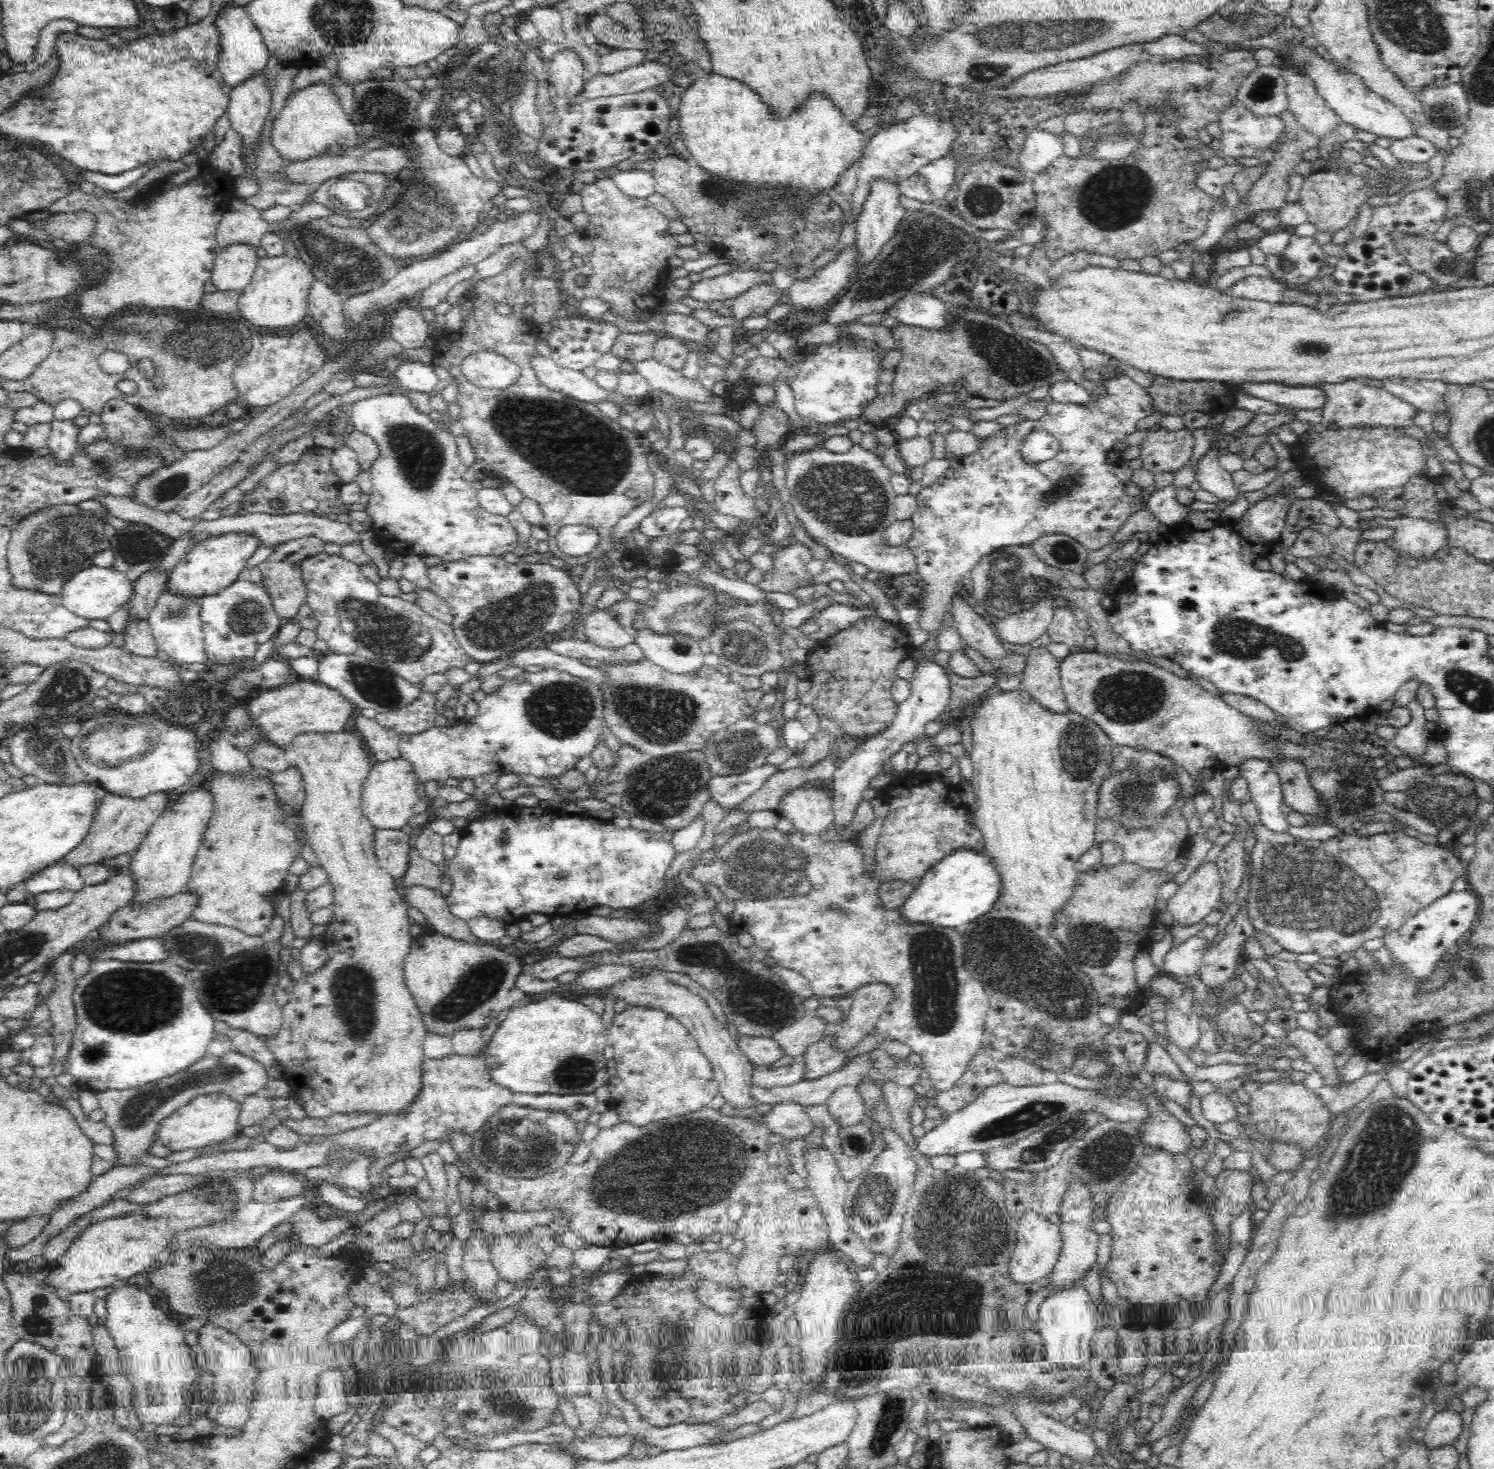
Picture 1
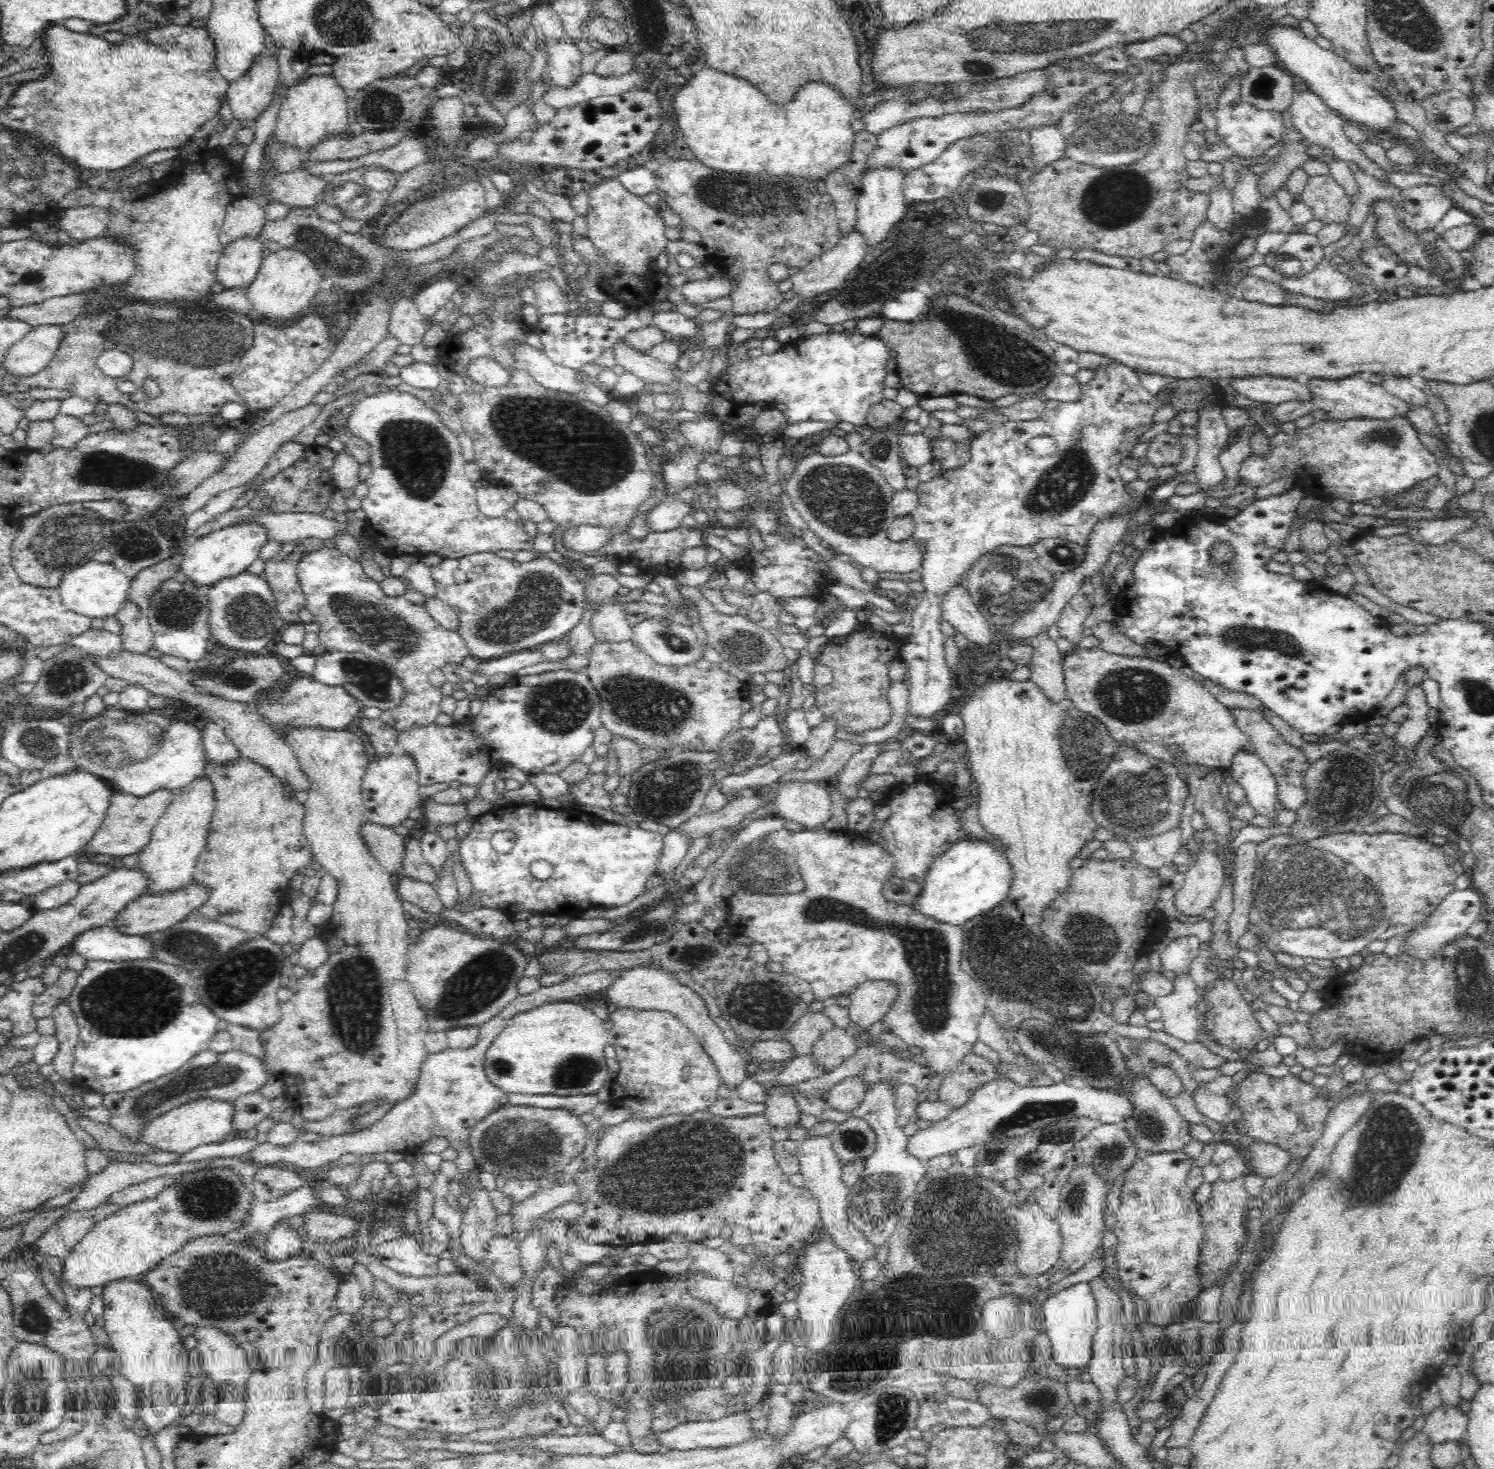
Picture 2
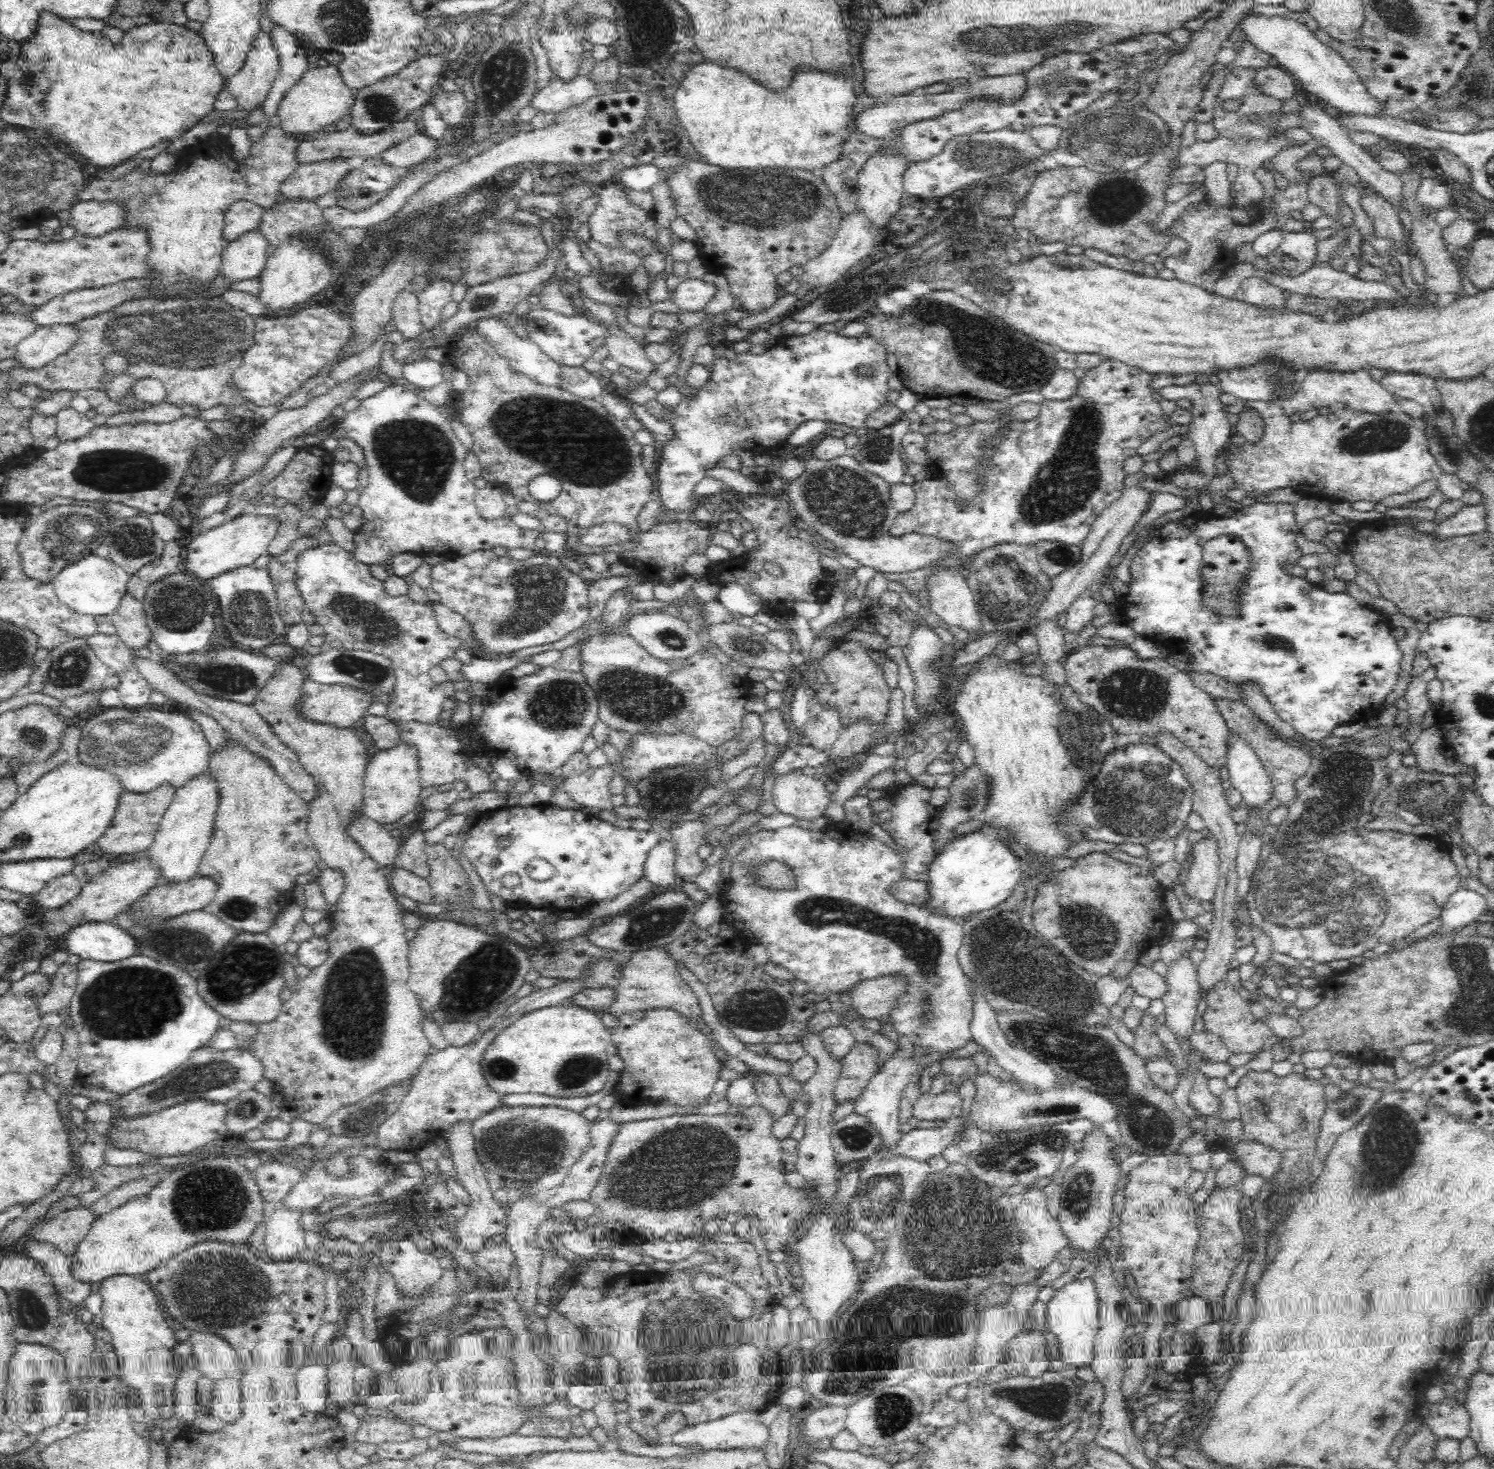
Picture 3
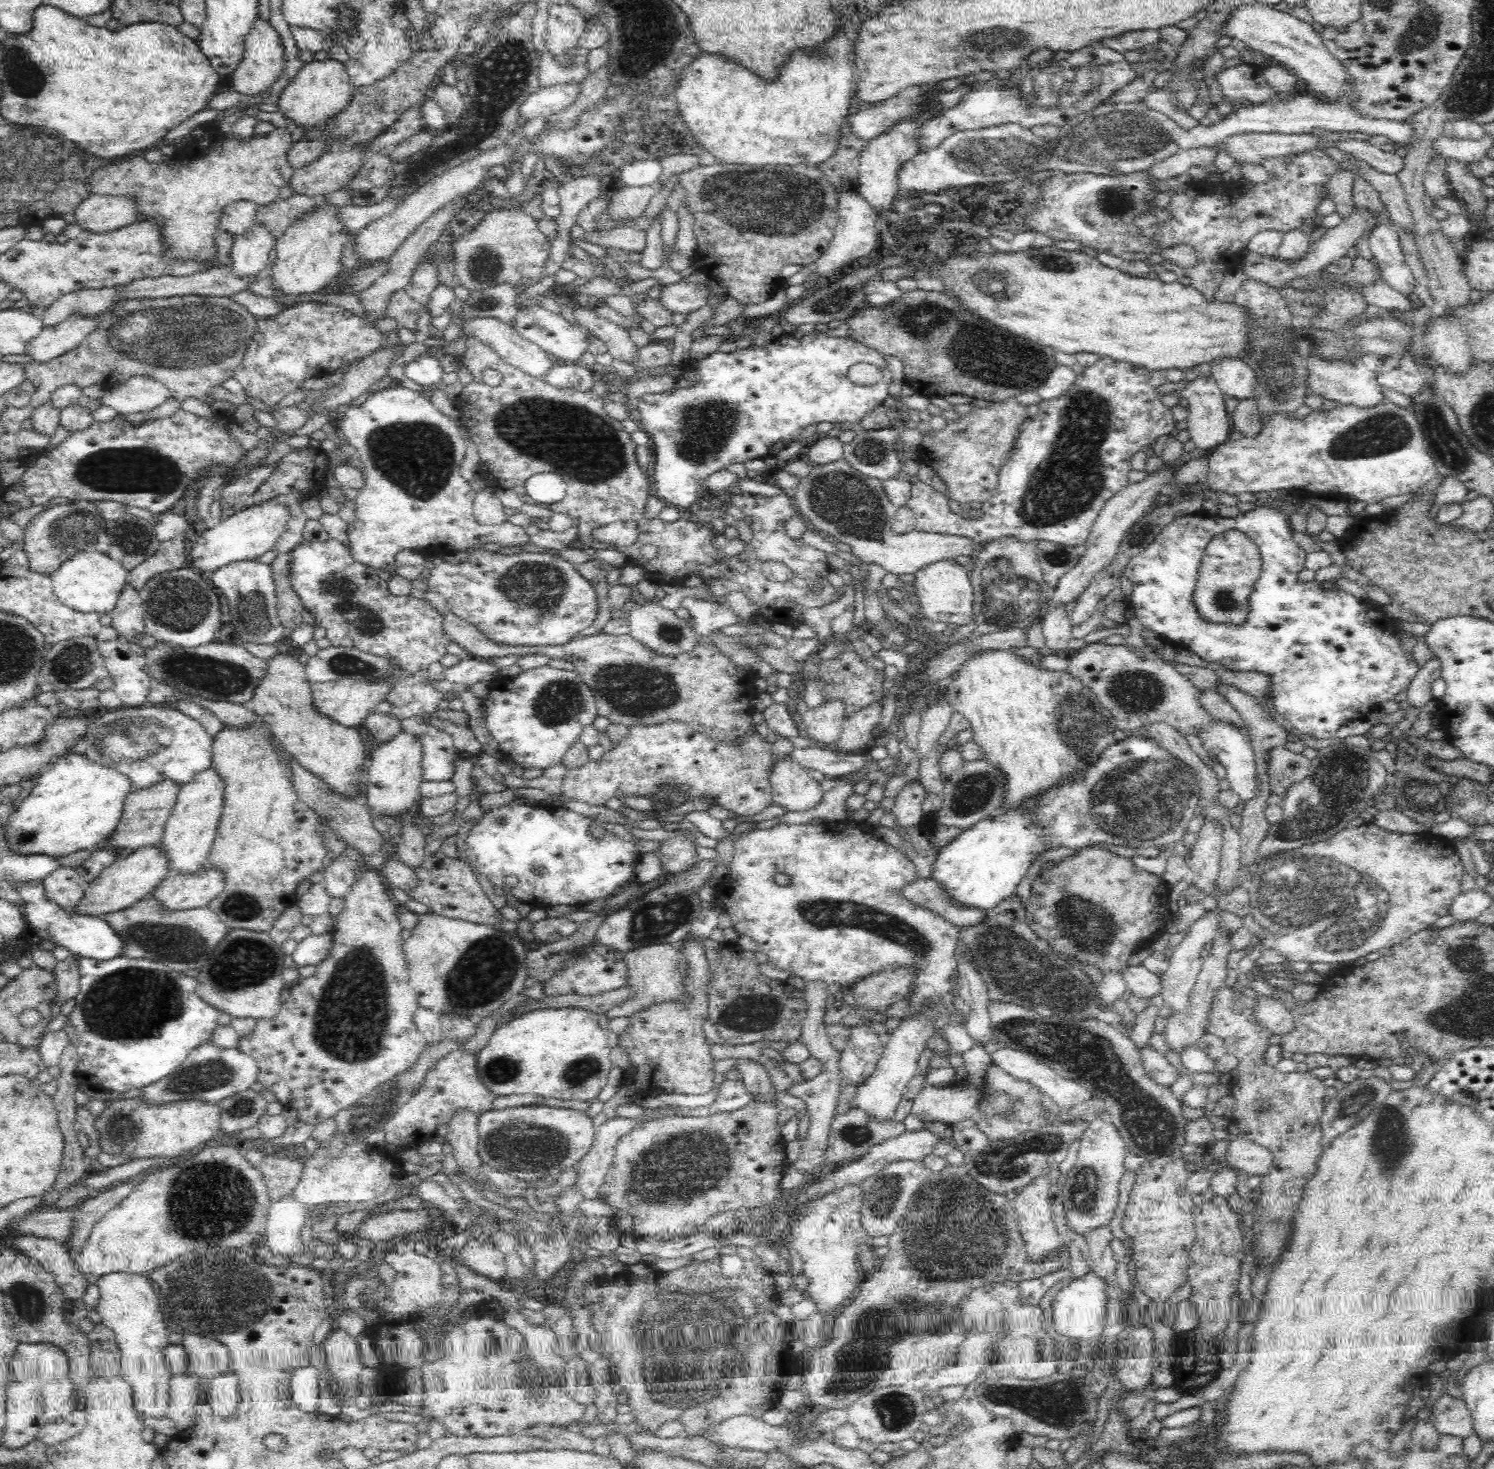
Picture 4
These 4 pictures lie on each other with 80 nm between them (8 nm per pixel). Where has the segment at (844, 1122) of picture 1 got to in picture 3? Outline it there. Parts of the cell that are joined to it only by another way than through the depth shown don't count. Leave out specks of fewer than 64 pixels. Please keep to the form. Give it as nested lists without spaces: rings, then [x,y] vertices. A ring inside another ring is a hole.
[[[856,1042],[854,1048],[842,1058],[841,1074],[834,1087],[835,1104],[854,1102],[866,1084],[874,1077],[875,1058],[881,1052],[866,1042]]]

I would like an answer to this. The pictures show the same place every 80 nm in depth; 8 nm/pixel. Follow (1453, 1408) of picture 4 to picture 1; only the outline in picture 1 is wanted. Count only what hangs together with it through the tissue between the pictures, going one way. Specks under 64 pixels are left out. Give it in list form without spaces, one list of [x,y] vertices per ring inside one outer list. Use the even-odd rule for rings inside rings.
[[[1445,1411],[1436,1413],[1424,1428],[1422,1442],[1429,1451],[1452,1444],[1462,1431],[1463,1420],[1460,1415]]]

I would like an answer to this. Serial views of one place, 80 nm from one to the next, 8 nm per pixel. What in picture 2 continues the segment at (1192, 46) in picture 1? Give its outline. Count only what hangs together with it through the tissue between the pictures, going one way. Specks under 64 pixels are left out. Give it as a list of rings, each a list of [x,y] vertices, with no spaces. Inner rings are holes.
[[[1160,35],[1152,40],[1144,40],[1125,46],[1128,55],[1134,58],[1151,59],[1159,55],[1168,54],[1168,56],[1178,56],[1188,52],[1188,44],[1178,38],[1177,35]]]

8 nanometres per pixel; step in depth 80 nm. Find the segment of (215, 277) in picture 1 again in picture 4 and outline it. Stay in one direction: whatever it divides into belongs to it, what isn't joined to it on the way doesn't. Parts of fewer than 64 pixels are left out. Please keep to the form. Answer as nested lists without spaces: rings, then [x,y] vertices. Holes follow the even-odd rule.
[[[258,224],[250,227],[244,234],[237,235],[229,250],[227,268],[238,278],[258,276],[266,268],[270,250],[274,249],[276,240]]]

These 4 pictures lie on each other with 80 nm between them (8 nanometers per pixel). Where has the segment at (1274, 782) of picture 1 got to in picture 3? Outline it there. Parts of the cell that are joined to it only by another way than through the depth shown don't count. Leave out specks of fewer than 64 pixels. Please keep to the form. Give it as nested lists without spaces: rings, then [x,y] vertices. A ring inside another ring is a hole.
[[[1238,734],[1230,738],[1227,769],[1232,787],[1243,797],[1249,808],[1264,808],[1273,798],[1274,788],[1260,757]]]

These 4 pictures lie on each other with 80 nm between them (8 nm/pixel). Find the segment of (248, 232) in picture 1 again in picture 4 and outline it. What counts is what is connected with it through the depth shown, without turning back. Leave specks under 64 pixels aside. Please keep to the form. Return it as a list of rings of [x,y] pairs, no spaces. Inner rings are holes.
[[[238,200],[227,204],[220,218],[220,229],[234,237],[244,234],[256,224],[258,208],[255,202],[249,200]]]

